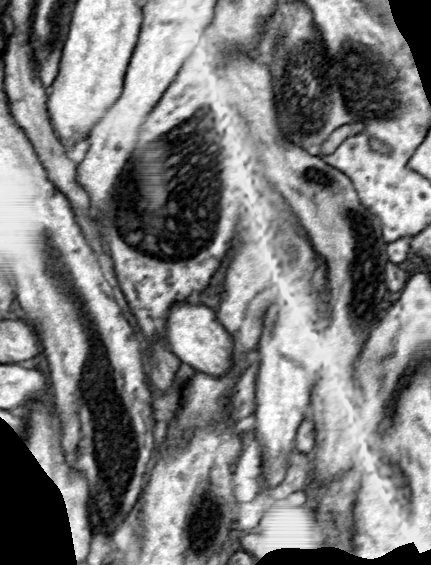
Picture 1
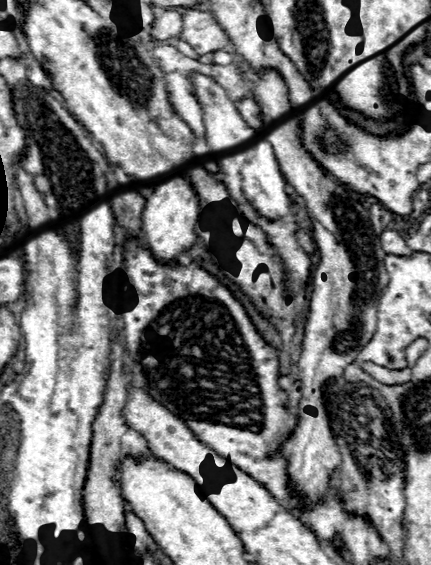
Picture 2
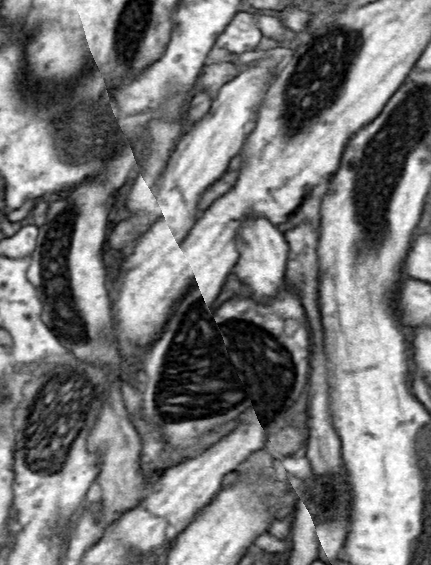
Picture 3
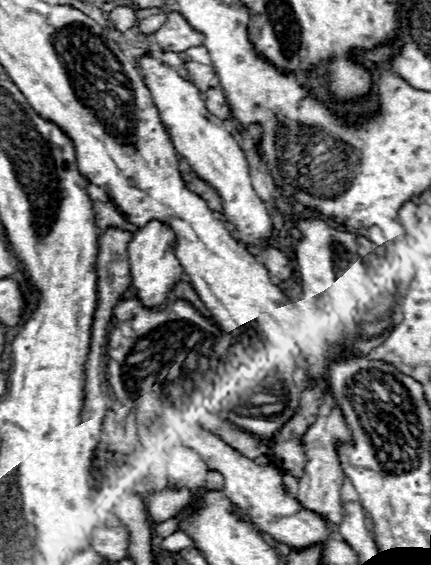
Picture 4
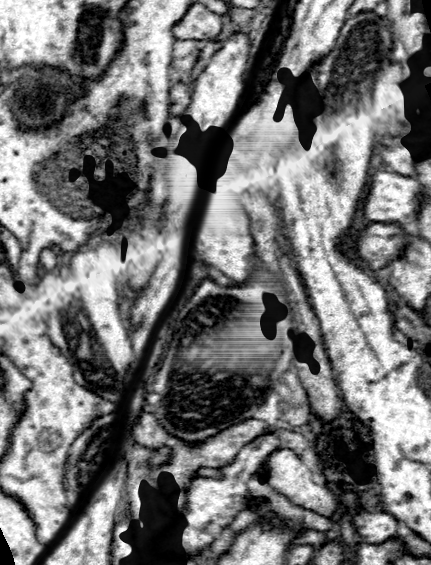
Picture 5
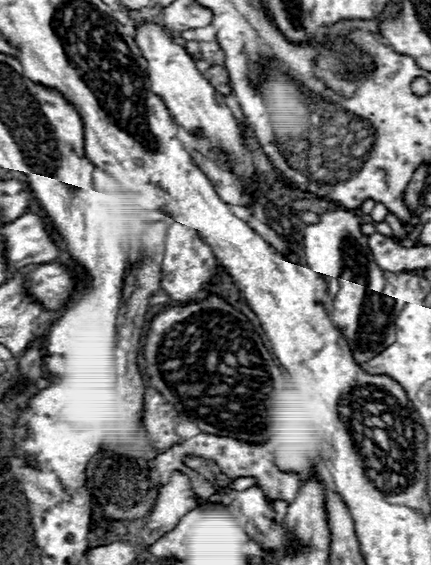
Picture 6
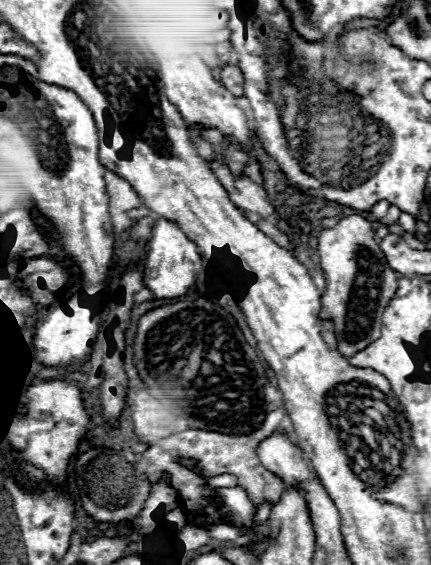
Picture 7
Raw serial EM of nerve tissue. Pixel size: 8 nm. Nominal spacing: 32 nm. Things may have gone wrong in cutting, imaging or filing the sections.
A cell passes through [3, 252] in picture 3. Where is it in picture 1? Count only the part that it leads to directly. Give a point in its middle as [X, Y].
[397, 251]

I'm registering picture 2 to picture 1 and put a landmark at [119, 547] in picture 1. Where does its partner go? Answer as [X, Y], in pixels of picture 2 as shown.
[32, 69]

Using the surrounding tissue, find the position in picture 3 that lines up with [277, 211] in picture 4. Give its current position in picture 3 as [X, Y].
[126, 181]

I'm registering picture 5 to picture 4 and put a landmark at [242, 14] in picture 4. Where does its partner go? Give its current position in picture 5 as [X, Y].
[130, 17]

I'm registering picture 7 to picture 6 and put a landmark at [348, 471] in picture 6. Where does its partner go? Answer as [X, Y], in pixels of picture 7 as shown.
[334, 467]

